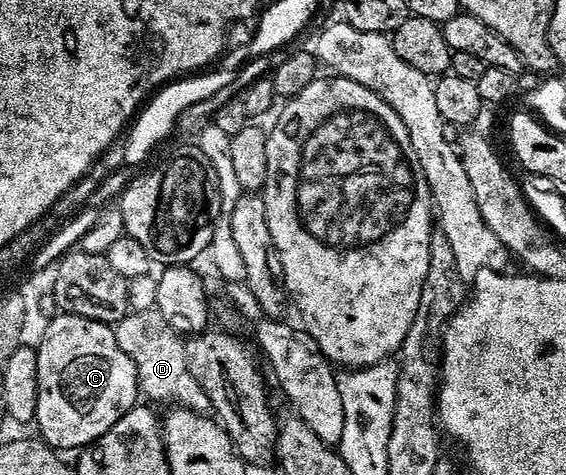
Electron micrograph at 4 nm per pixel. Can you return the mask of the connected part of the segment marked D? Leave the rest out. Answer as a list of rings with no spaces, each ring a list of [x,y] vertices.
[[[157,307],[147,311],[130,311],[113,324],[113,328],[116,345],[120,345],[120,349],[132,357],[132,365],[136,365],[138,389],[145,398],[147,395],[158,403],[187,407],[203,413],[211,410],[206,391],[200,389],[196,377],[190,375],[183,336],[174,331],[168,321],[164,321]]]

